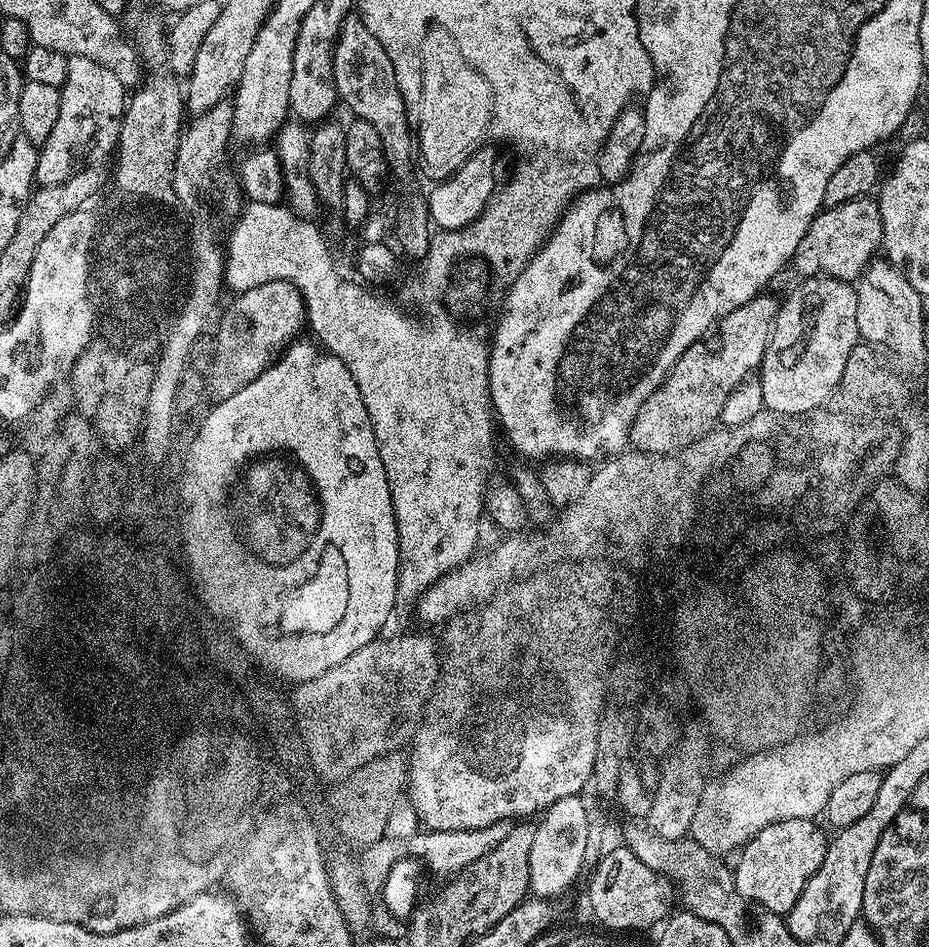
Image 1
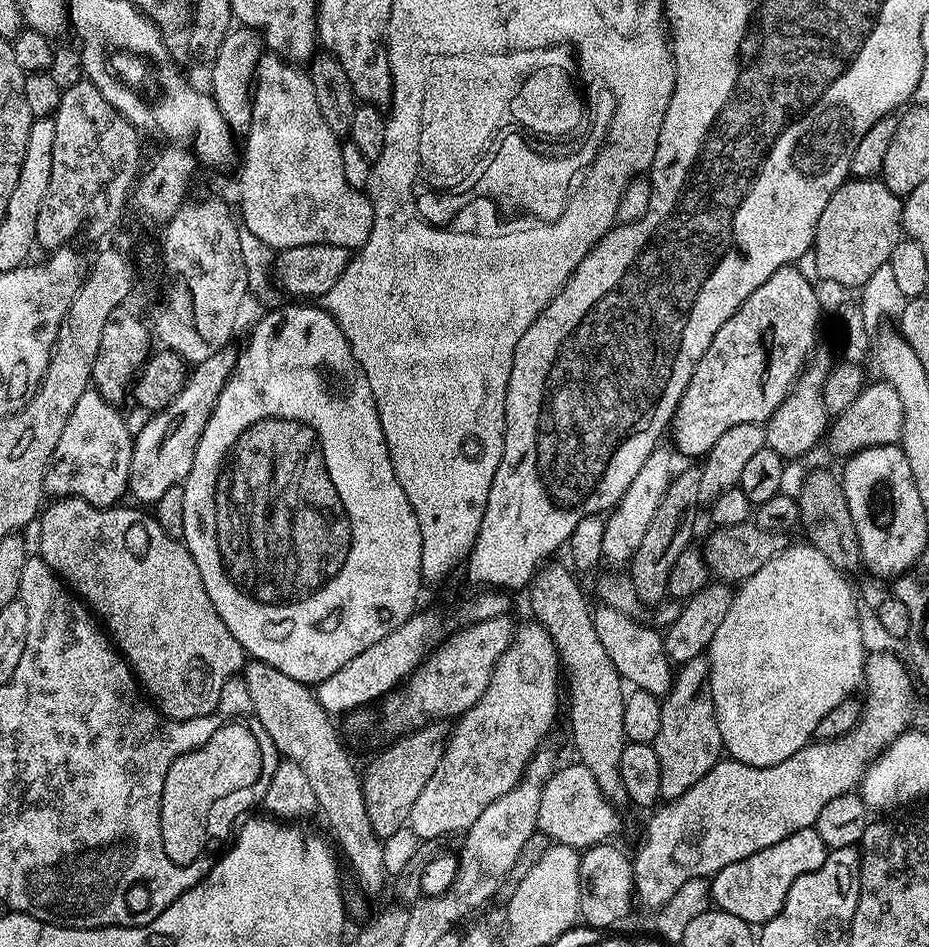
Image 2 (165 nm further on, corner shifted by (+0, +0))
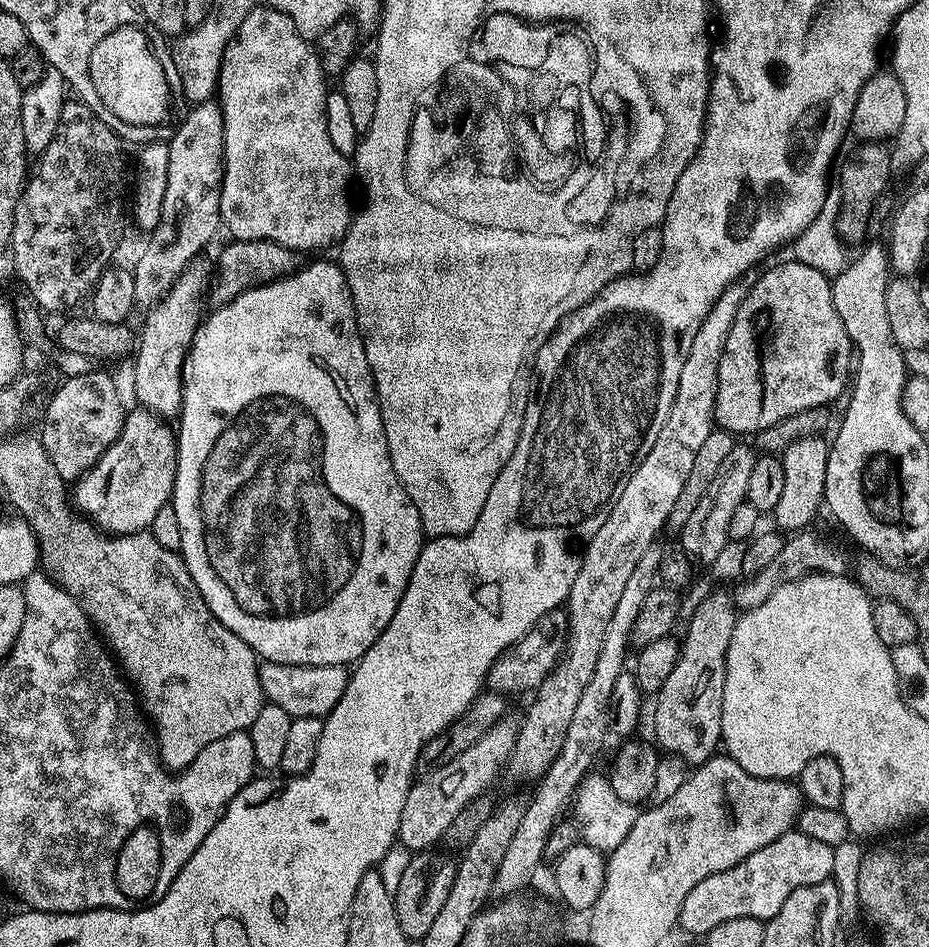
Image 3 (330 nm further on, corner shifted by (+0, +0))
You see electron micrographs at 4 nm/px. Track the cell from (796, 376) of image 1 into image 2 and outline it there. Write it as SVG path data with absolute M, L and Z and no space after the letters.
M818 356L800 373L796 384L788 391L788 396L778 406L778 410L774 410L764 430L767 447L774 449L788 462L806 455L819 440L821 443L830 424L829 414L822 402L822 386L828 376L830 361L824 356Z

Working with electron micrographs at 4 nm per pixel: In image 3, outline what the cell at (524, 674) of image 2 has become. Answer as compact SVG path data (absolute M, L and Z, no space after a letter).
M502 719L490 726L490 730L486 730L486 734L474 742L474 746L462 750L462 754L452 760L433 767L429 776L421 775L406 794L406 806L402 806L399 843L405 844L413 854L431 849L431 844L459 818L460 811L471 800L478 799L495 782L500 771L505 771L516 745L517 731L515 719Z

